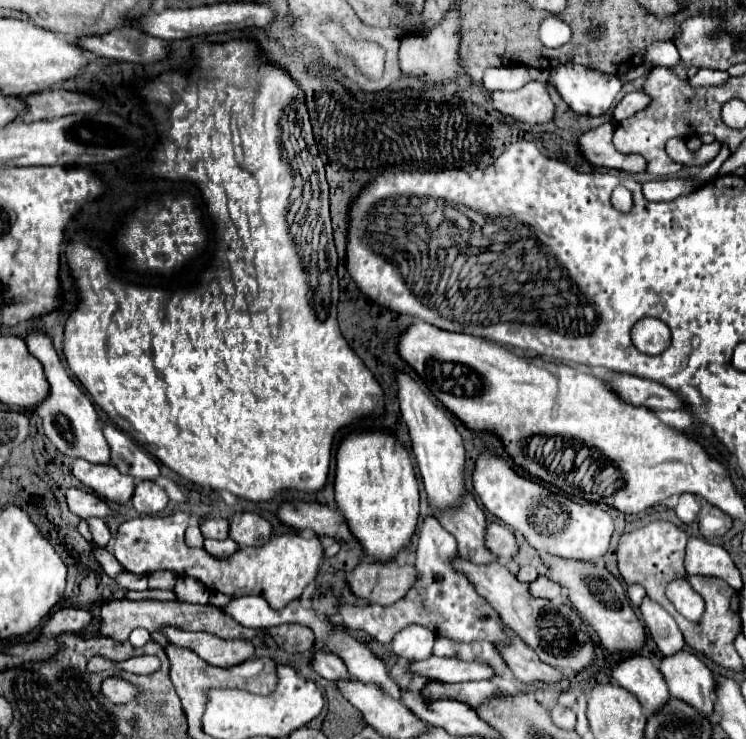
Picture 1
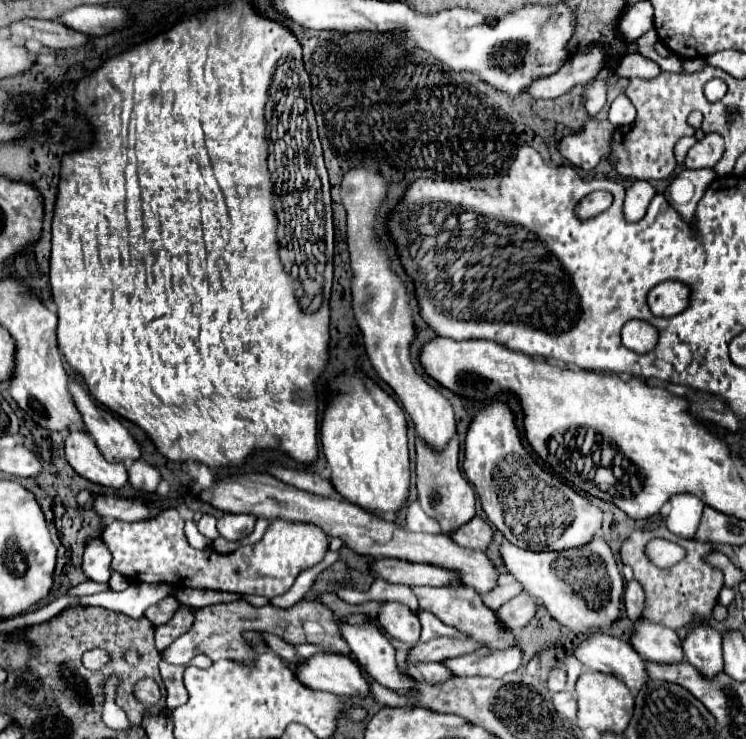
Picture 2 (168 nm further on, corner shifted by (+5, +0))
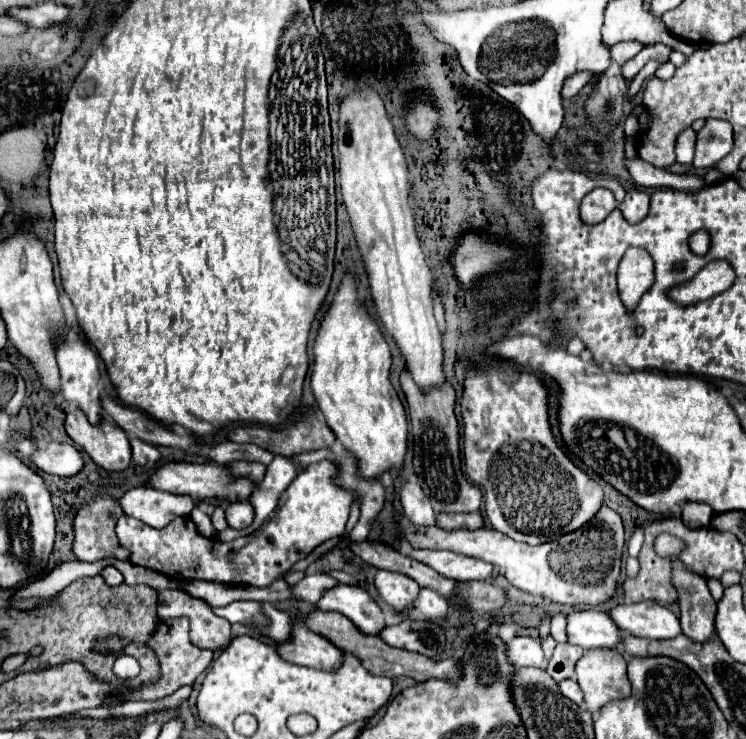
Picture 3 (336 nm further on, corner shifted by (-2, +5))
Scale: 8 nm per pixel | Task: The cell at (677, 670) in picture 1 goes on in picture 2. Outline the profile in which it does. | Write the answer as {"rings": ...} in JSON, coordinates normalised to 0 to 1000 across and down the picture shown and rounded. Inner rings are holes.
{"rings":[[[869,838],[853,846],[853,857],[845,862],[847,876],[871,897],[909,900],[917,894],[914,870],[901,851],[887,851],[887,846],[874,846]]]}

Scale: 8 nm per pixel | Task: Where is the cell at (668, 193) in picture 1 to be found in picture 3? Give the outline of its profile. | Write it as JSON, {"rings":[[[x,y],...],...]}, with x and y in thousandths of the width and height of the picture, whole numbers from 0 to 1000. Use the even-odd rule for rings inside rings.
{"rings":[[[859,257],[840,260],[840,265],[832,276],[832,287],[846,303],[854,298],[862,298],[862,292],[867,292],[867,281],[870,281],[870,263],[865,263]]]}

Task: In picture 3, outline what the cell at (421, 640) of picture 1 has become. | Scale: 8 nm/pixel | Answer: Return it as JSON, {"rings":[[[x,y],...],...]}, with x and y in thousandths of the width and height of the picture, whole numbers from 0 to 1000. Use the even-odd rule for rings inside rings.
{"rings":[[[505,771],[503,793],[508,798],[508,806],[532,825],[546,823],[562,804],[562,790],[556,785],[521,771]]]}

